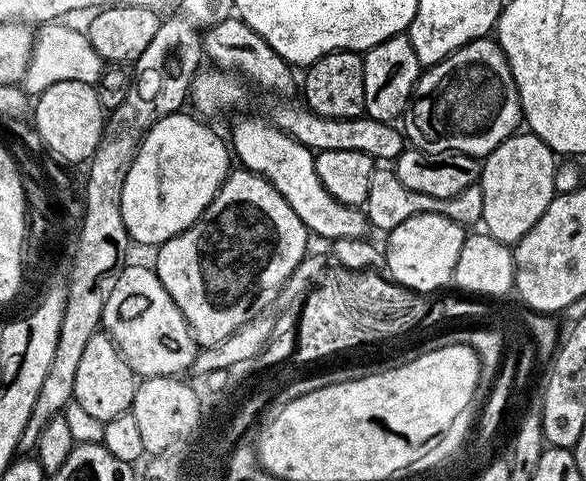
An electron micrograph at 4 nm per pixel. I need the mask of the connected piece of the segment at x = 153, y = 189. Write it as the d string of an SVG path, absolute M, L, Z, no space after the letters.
M179 111L156 122L138 148L132 167L128 167L128 179L124 179L124 192L120 194L120 215L124 215L124 227L135 246L163 245L168 239L183 233L189 225L194 225L215 195L222 190L226 175L231 172L232 153L227 142L222 142L206 126L209 124L205 120L191 116L186 111Z

